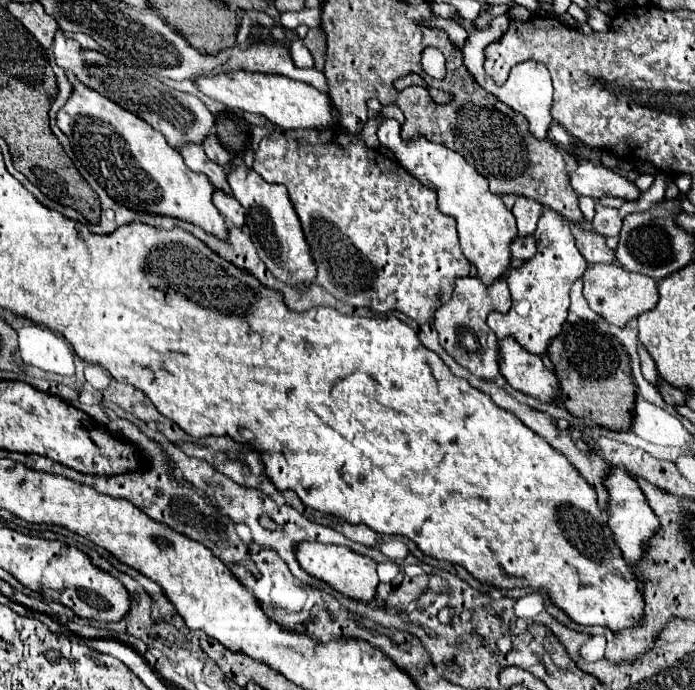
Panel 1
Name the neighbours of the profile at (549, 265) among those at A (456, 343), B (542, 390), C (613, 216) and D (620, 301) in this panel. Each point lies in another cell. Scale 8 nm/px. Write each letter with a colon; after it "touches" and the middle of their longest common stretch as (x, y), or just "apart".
A: touches (500, 312)
B: touches (520, 345)
C: apart
D: touches (584, 271)

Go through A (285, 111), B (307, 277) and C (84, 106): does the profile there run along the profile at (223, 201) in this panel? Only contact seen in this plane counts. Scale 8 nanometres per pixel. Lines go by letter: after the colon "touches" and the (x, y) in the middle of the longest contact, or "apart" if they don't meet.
A: apart
B: touches (241, 205)
C: touches (217, 209)

